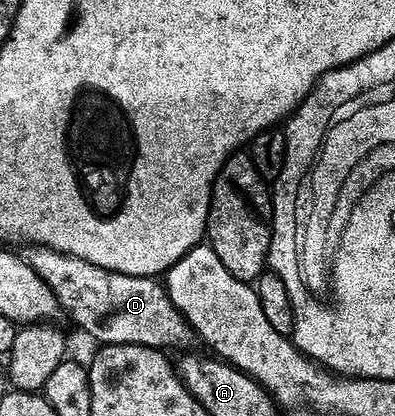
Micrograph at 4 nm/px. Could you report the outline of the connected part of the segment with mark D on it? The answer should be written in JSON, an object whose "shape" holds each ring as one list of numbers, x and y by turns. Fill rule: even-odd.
{"shape":[[31,246,28,251,25,260,53,290,60,311,68,314,89,337,96,338,96,343,154,346,164,352,183,352,196,345,195,329,181,316,173,300,169,300,162,281,97,268,97,264,89,264,89,260,62,254,48,246]]}

